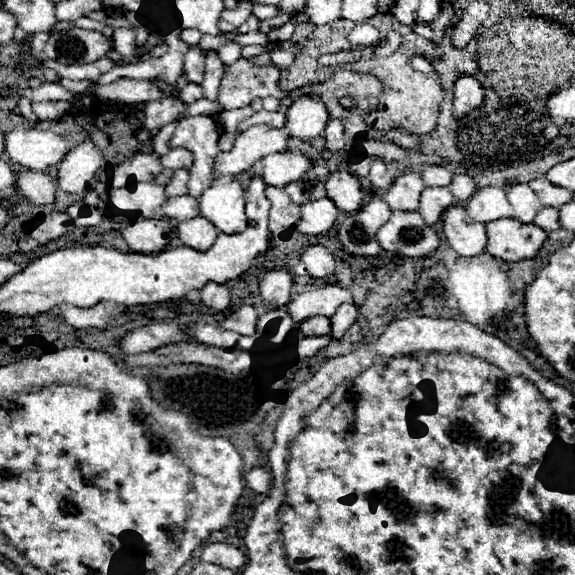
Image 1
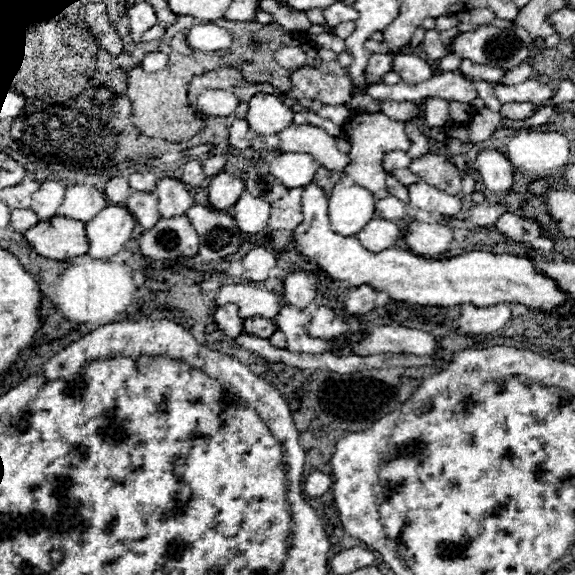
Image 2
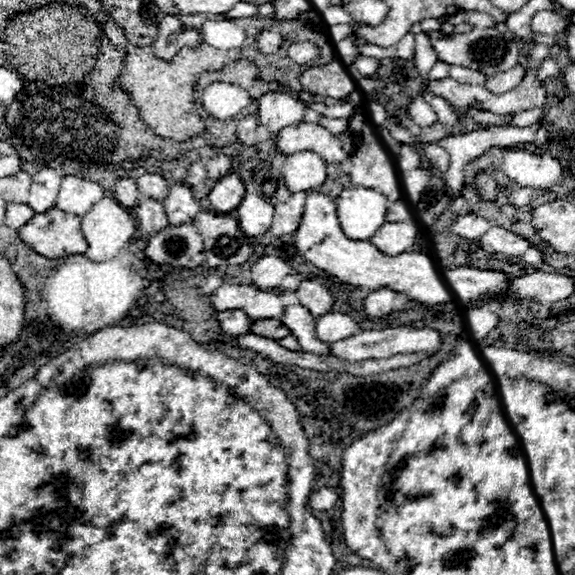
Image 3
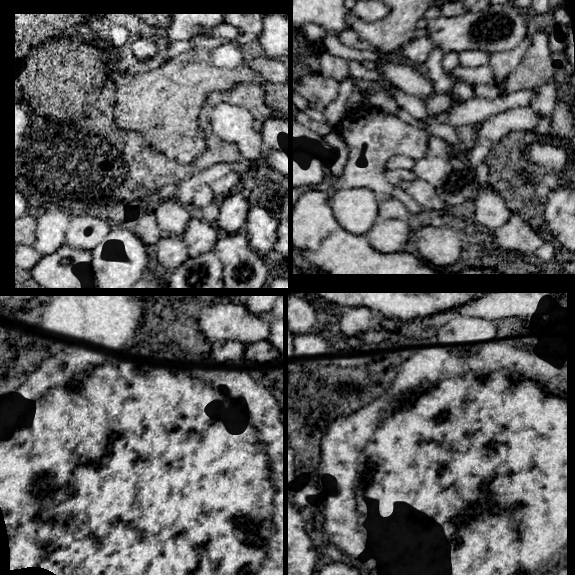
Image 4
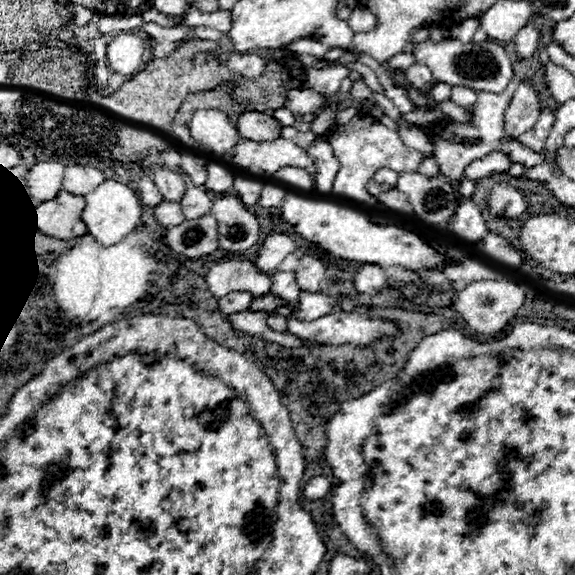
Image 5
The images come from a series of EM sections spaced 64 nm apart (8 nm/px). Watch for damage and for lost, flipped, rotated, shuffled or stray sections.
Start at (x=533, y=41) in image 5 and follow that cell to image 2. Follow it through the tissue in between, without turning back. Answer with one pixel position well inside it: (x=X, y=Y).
(x=569, y=23)

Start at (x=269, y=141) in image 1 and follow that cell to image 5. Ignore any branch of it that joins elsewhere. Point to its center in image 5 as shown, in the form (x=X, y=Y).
(x=270, y=157)

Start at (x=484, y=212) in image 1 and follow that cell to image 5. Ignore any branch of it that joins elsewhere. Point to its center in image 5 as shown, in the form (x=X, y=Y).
(x=80, y=180)

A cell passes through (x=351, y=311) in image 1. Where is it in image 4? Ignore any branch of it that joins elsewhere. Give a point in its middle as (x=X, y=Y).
(x=224, y=351)

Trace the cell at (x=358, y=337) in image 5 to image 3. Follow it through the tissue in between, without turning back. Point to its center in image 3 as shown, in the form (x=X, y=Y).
(x=369, y=344)

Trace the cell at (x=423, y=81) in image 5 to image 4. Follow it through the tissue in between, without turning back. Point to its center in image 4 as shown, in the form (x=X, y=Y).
(x=419, y=50)

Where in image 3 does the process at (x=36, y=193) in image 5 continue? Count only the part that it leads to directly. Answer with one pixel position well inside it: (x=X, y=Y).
(x=46, y=186)

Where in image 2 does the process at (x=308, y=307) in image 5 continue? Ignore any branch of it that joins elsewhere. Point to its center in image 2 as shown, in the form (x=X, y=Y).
(x=325, y=324)

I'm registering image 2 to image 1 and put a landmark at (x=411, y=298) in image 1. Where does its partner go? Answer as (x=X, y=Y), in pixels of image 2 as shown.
(x=163, y=298)

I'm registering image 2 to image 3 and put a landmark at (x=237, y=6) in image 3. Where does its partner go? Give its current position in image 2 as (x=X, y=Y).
(x=223, y=11)

